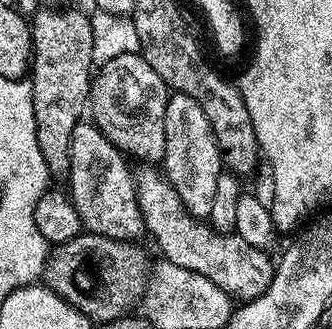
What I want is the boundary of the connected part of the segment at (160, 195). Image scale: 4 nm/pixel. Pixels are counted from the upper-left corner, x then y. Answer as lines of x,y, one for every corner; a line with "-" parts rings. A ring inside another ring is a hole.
152,166
141,169
141,172
135,173
136,197
147,235
152,235
160,247
159,255
174,262
174,266
182,266
186,270
194,270
194,274
210,278
210,282
219,284
222,290
226,290
237,301
247,302
261,296
272,281
273,257
271,260
265,249
248,245
238,235
228,234
222,239
221,233
211,224
192,216
184,209
182,200
178,198
167,176
-
220,240
224,241
220,244

